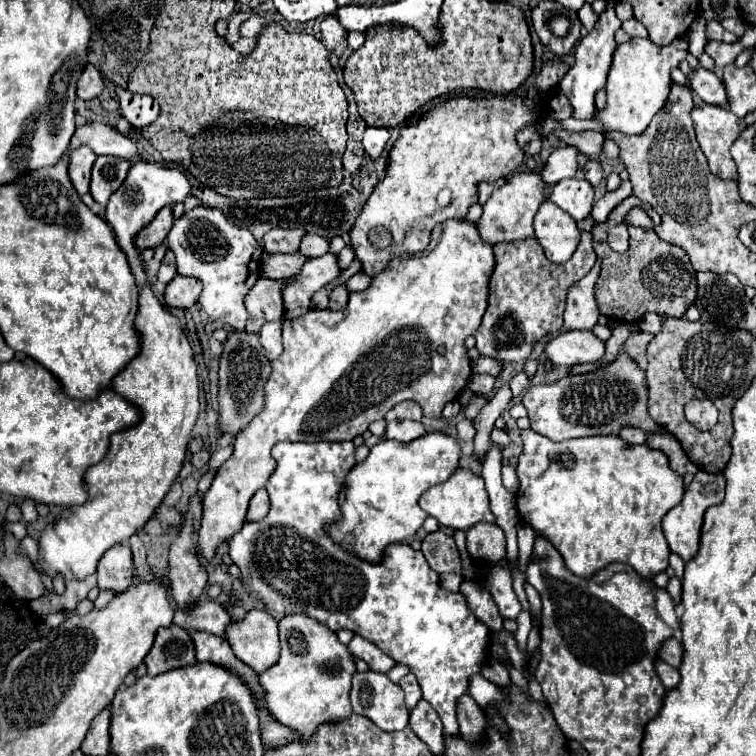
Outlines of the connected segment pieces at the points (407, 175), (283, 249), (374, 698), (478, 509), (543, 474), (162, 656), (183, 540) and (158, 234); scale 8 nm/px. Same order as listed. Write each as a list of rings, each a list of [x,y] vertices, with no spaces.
[[[511,95],[491,99],[457,97],[441,101],[417,125],[403,127],[399,139],[389,153],[385,179],[375,185],[371,197],[367,199],[349,233],[351,249],[355,253],[355,259],[361,263],[361,273],[375,277],[387,267],[393,257],[413,255],[425,249],[429,245],[427,237],[431,235],[435,225],[447,219],[465,219],[469,205],[477,203],[477,187],[481,181],[495,183],[523,163],[523,151],[515,141],[515,133],[529,123],[537,123],[537,119],[541,119],[545,113],[547,101],[539,99],[521,99]]]
[[[271,229],[263,237],[263,249],[265,253],[295,253],[303,235],[303,229]]]
[[[357,671],[353,675],[349,697],[355,713],[369,717],[385,731],[399,731],[409,723],[409,709],[403,699],[403,689],[389,681],[385,673]]]
[[[461,467],[447,481],[429,487],[419,497],[419,505],[423,511],[427,511],[431,517],[435,517],[439,521],[439,525],[445,525],[451,529],[467,531],[475,523],[495,523],[495,515],[489,509],[489,495],[487,495],[483,479],[475,473],[471,473],[469,469],[461,469]]]
[[[521,429],[521,439],[523,439],[523,451],[521,451],[519,461],[517,461],[517,477],[519,477],[519,483],[521,483],[519,491],[517,491],[517,509],[519,509],[521,521],[527,523],[537,533],[545,533],[549,537],[549,541],[553,541],[553,545],[557,545],[559,553],[565,557],[565,565],[569,565],[569,571],[577,573],[579,577],[589,577],[589,573],[595,573],[597,569],[603,569],[609,561],[623,561],[627,565],[633,565],[645,579],[649,579],[649,577],[657,575],[659,571],[667,569],[671,551],[667,547],[667,539],[665,539],[663,529],[661,529],[661,519],[669,509],[673,509],[681,501],[681,497],[685,493],[685,487],[683,487],[683,477],[679,473],[671,471],[669,459],[663,451],[651,449],[645,443],[643,445],[631,445],[631,443],[627,443],[621,437],[615,437],[615,435],[581,437],[581,439],[569,439],[569,441],[555,443],[555,441],[549,441],[547,437],[541,437],[539,433],[535,433],[531,429]]]
[[[171,623],[169,627],[157,629],[155,643],[143,663],[147,665],[147,675],[155,677],[169,669],[193,665],[195,661],[197,659],[191,635],[179,625]]]
[[[195,493],[189,497],[189,509],[183,513],[183,527],[179,531],[179,537],[169,547],[169,585],[171,585],[171,595],[177,601],[179,609],[193,605],[195,599],[201,595],[203,587],[207,585],[207,571],[201,567],[195,549],[199,521],[201,521],[201,495]]]
[[[167,205],[165,209],[161,209],[161,213],[157,213],[157,217],[153,217],[151,223],[147,223],[135,235],[135,245],[139,249],[147,249],[147,247],[153,249],[165,241],[171,227],[173,227],[173,213],[171,213],[171,207]]]

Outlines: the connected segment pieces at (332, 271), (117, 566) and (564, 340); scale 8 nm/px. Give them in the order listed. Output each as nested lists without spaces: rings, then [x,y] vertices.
[[[325,253],[315,259],[307,259],[301,273],[285,281],[283,287],[283,307],[285,307],[285,319],[297,319],[305,315],[311,307],[311,295],[333,281],[339,275],[337,257],[331,253]]]
[[[117,545],[105,551],[105,555],[99,561],[97,587],[101,591],[123,593],[133,585],[133,575],[135,575],[135,567],[131,559],[131,549],[127,545]]]
[[[563,331],[545,347],[545,353],[551,363],[573,367],[601,361],[605,355],[605,343],[591,331]]]

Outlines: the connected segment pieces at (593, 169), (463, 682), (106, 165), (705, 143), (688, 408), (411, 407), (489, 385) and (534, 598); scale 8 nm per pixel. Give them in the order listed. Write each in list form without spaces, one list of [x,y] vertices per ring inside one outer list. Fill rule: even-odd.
[[[587,159],[585,165],[583,165],[583,173],[585,173],[585,179],[597,187],[603,179],[603,167],[601,167],[601,161],[599,159]]]
[[[283,441],[273,447],[272,455],[277,461],[277,467],[271,473],[265,489],[269,491],[273,509],[263,521],[243,525],[243,529],[229,541],[229,555],[233,563],[241,567],[241,579],[247,593],[255,599],[261,599],[275,613],[303,613],[325,623],[333,631],[349,629],[369,639],[383,653],[411,669],[421,685],[423,699],[427,699],[439,713],[445,725],[445,733],[457,735],[457,697],[467,691],[469,677],[479,673],[479,663],[483,659],[481,653],[489,653],[489,627],[471,613],[461,591],[449,593],[439,585],[439,575],[433,573],[433,569],[427,565],[423,553],[411,549],[407,543],[389,545],[385,557],[377,565],[367,565],[367,561],[349,557],[349,553],[325,537],[323,525],[337,519],[341,485],[349,469],[355,465],[353,441]]]
[[[97,157],[91,175],[91,195],[99,205],[107,205],[111,193],[121,187],[131,163],[117,157]]]
[[[715,105],[695,107],[691,117],[697,141],[709,161],[711,173],[721,179],[737,179],[737,165],[729,149],[741,133],[739,117],[731,113],[727,107]]]
[[[693,399],[685,405],[685,417],[691,425],[705,431],[717,423],[717,407],[709,399]]]
[[[403,401],[399,405],[395,405],[391,411],[387,411],[385,421],[393,421],[393,419],[413,419],[413,421],[421,421],[423,413],[421,407],[413,401]]]
[[[471,375],[469,385],[467,385],[475,395],[489,395],[493,393],[495,381],[491,375]]]
[[[525,583],[525,593],[527,593],[527,601],[531,605],[531,611],[535,615],[539,615],[539,611],[541,611],[541,597],[539,597],[539,593],[529,583]]]

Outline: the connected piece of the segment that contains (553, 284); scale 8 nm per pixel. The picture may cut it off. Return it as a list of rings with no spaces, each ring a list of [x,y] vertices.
[[[581,233],[577,251],[561,265],[547,261],[541,245],[533,237],[495,245],[495,261],[497,265],[489,281],[489,307],[475,333],[475,347],[483,357],[499,359],[503,363],[527,361],[539,339],[561,331],[569,285],[577,283],[593,269],[597,257],[593,253],[591,233]]]

